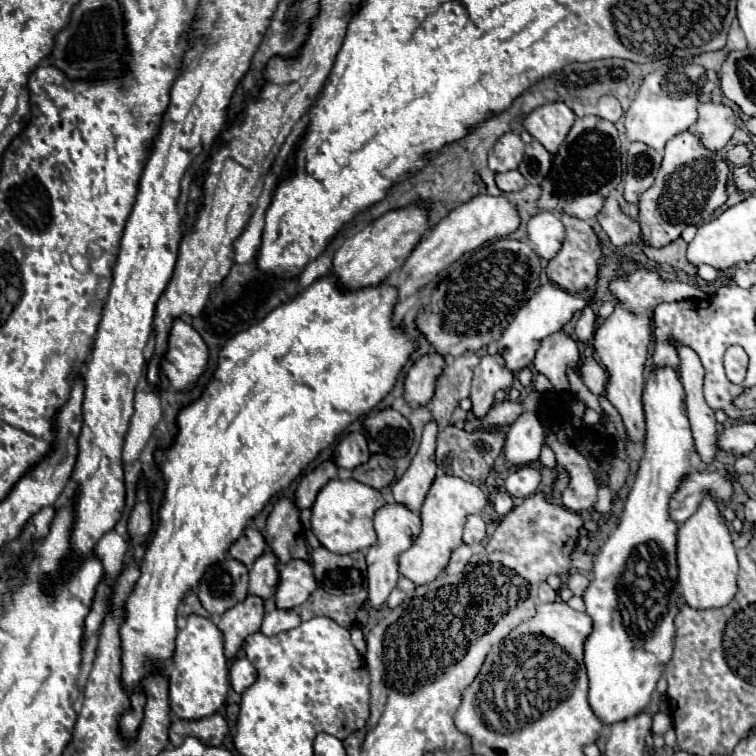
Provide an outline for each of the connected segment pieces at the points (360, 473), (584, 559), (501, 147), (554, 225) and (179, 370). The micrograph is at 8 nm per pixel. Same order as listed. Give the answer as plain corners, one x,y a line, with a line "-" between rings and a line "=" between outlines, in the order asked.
371,455
367,463
353,469
353,479
373,489
383,489
395,479
395,463
387,455
=
575,551
571,555
573,569
577,571
591,571
593,569
593,555
589,551
=
505,133
489,153
489,169
495,173
505,173
517,169
523,159
525,143
515,133
=
539,211
529,221
529,241
535,245
535,251
543,259
553,259
563,245
565,227
559,217
551,211
=
175,319
169,333
169,349
163,357
163,373
169,377
171,385
177,391
191,391
199,381
199,377
205,373
207,361
209,361
209,349
203,345
201,335
189,323
183,323
183,319

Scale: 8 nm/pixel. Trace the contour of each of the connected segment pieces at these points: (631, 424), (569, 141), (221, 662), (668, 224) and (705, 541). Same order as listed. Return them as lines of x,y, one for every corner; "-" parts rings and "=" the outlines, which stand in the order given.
637,269
627,275
615,277
609,283
609,291
615,297
615,311
611,317
597,325
593,335
593,349
597,361
609,373
607,399
621,413
625,429
633,441
643,441
645,437
645,415
641,407
643,393
643,369
647,361
647,349
651,341
651,315
653,309
663,301
683,301
701,299
705,293
681,281
667,281
655,269
=
585,115
575,119
569,135
561,143
553,157
553,169
543,183
541,209
559,209
579,219
595,217
607,199
607,195
621,183
621,153
619,135
611,121
597,115
=
189,615
187,627
177,633
173,663
167,667
171,711
179,719
203,719
225,705
229,691
229,669
223,655
223,633
207,617
=
683,131
665,145
665,157
655,183
639,199
639,219
645,243
667,245
681,237
687,225
703,225
715,209
727,201
729,165
717,153
705,149
697,135
=
705,497
701,507
677,533
677,563
679,563
679,587
687,605
693,609
719,609
731,603
737,593
737,557
731,543
731,535
725,519
721,517
717,503

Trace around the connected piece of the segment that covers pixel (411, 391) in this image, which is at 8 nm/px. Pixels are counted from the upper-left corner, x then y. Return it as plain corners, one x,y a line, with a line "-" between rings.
433,351
433,357
419,357
407,373
405,379
405,401
411,407
419,407
431,401
435,393
435,383
441,377
445,367
445,359
441,353

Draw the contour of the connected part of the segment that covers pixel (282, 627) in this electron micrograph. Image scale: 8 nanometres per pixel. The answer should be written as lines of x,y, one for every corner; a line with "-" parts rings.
275,609
275,611
265,615
263,625
261,625
261,633
265,633
265,635
277,635
281,631
289,631
289,629
297,627
299,623
301,623
301,619
299,619
295,609
289,609
289,611

